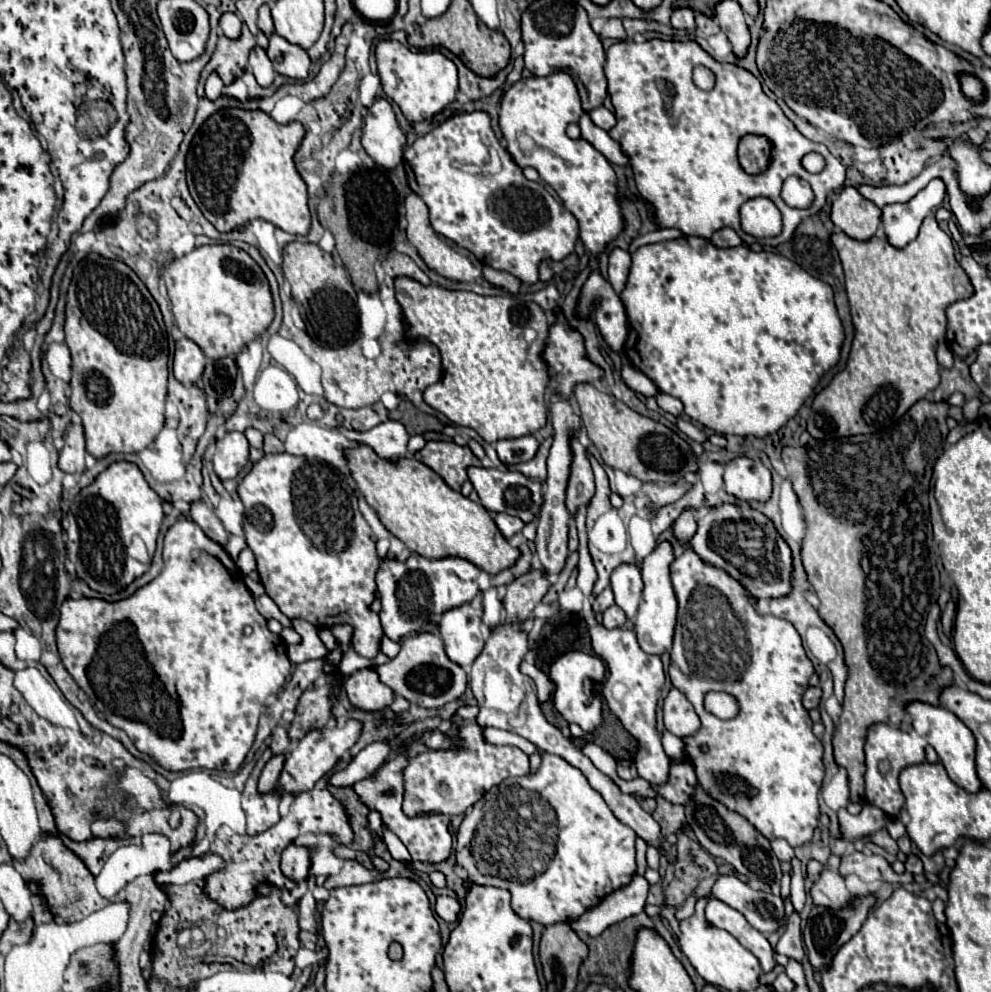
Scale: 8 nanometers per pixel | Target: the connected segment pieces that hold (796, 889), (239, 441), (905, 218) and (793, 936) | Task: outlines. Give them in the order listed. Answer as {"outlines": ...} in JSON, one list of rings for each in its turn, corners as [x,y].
{"outlines":[[[[794,856],[790,860],[792,864],[792,886],[790,886],[790,896],[792,896],[792,904],[794,908],[800,912],[806,900],[806,888],[804,888],[804,876],[802,876],[802,864],[800,860]]],[[[226,432],[216,440],[214,450],[214,472],[220,480],[234,478],[248,464],[248,440],[242,432]]],[[[940,178],[928,182],[910,202],[882,208],[882,232],[896,248],[904,248],[918,236],[922,220],[932,214],[946,198],[946,186]]],[[[796,910],[788,918],[786,930],[784,930],[784,934],[782,934],[782,938],[780,938],[778,946],[776,946],[776,952],[794,958],[800,964],[806,958],[804,948],[802,948],[802,936],[800,936],[800,914]]]]}

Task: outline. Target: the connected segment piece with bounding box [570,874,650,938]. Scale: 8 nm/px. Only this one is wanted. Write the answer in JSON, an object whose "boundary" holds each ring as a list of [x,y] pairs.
{"boundary":[[[640,874],[632,878],[628,886],[622,890],[616,890],[608,898],[604,898],[598,906],[590,908],[582,918],[574,920],[570,924],[572,930],[584,930],[592,938],[600,936],[610,924],[616,924],[628,916],[640,914],[646,906],[646,896],[648,896],[648,880]]]}

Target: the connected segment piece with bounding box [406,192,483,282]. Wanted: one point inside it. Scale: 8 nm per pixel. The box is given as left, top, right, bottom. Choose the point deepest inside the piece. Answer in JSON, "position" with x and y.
{"position":[442,255]}

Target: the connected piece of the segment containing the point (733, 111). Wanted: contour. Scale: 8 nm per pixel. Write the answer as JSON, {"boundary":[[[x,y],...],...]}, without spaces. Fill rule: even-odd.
{"boundary":[[[656,38],[642,44],[634,40],[614,42],[608,48],[604,70],[617,120],[608,134],[622,144],[636,174],[638,190],[652,206],[652,222],[658,228],[678,228],[686,236],[708,240],[716,230],[730,226],[746,244],[754,244],[758,238],[740,228],[738,210],[750,198],[770,196],[780,208],[784,222],[782,234],[774,238],[776,246],[786,242],[806,216],[816,214],[824,206],[828,190],[844,186],[846,166],[842,166],[824,144],[804,138],[780,106],[762,92],[752,72],[730,62],[714,60],[694,40],[674,42]],[[696,66],[706,66],[714,72],[716,86],[712,90],[694,86],[692,72]],[[694,114],[698,114],[698,118]],[[746,132],[764,134],[774,144],[772,164],[764,174],[746,174],[738,164],[738,144]],[[812,150],[826,158],[826,168],[820,174],[808,174],[800,164],[800,158]],[[792,174],[809,182],[814,190],[816,198],[810,208],[788,208],[786,202],[782,202],[782,182]]]}

